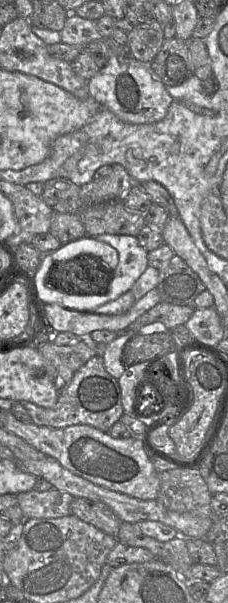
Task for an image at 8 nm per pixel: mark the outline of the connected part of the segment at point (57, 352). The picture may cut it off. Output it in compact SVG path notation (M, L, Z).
M90 335L69 345L56 345L51 341L35 347L56 368L55 387L62 390L74 373L89 359L97 355L97 343Z

